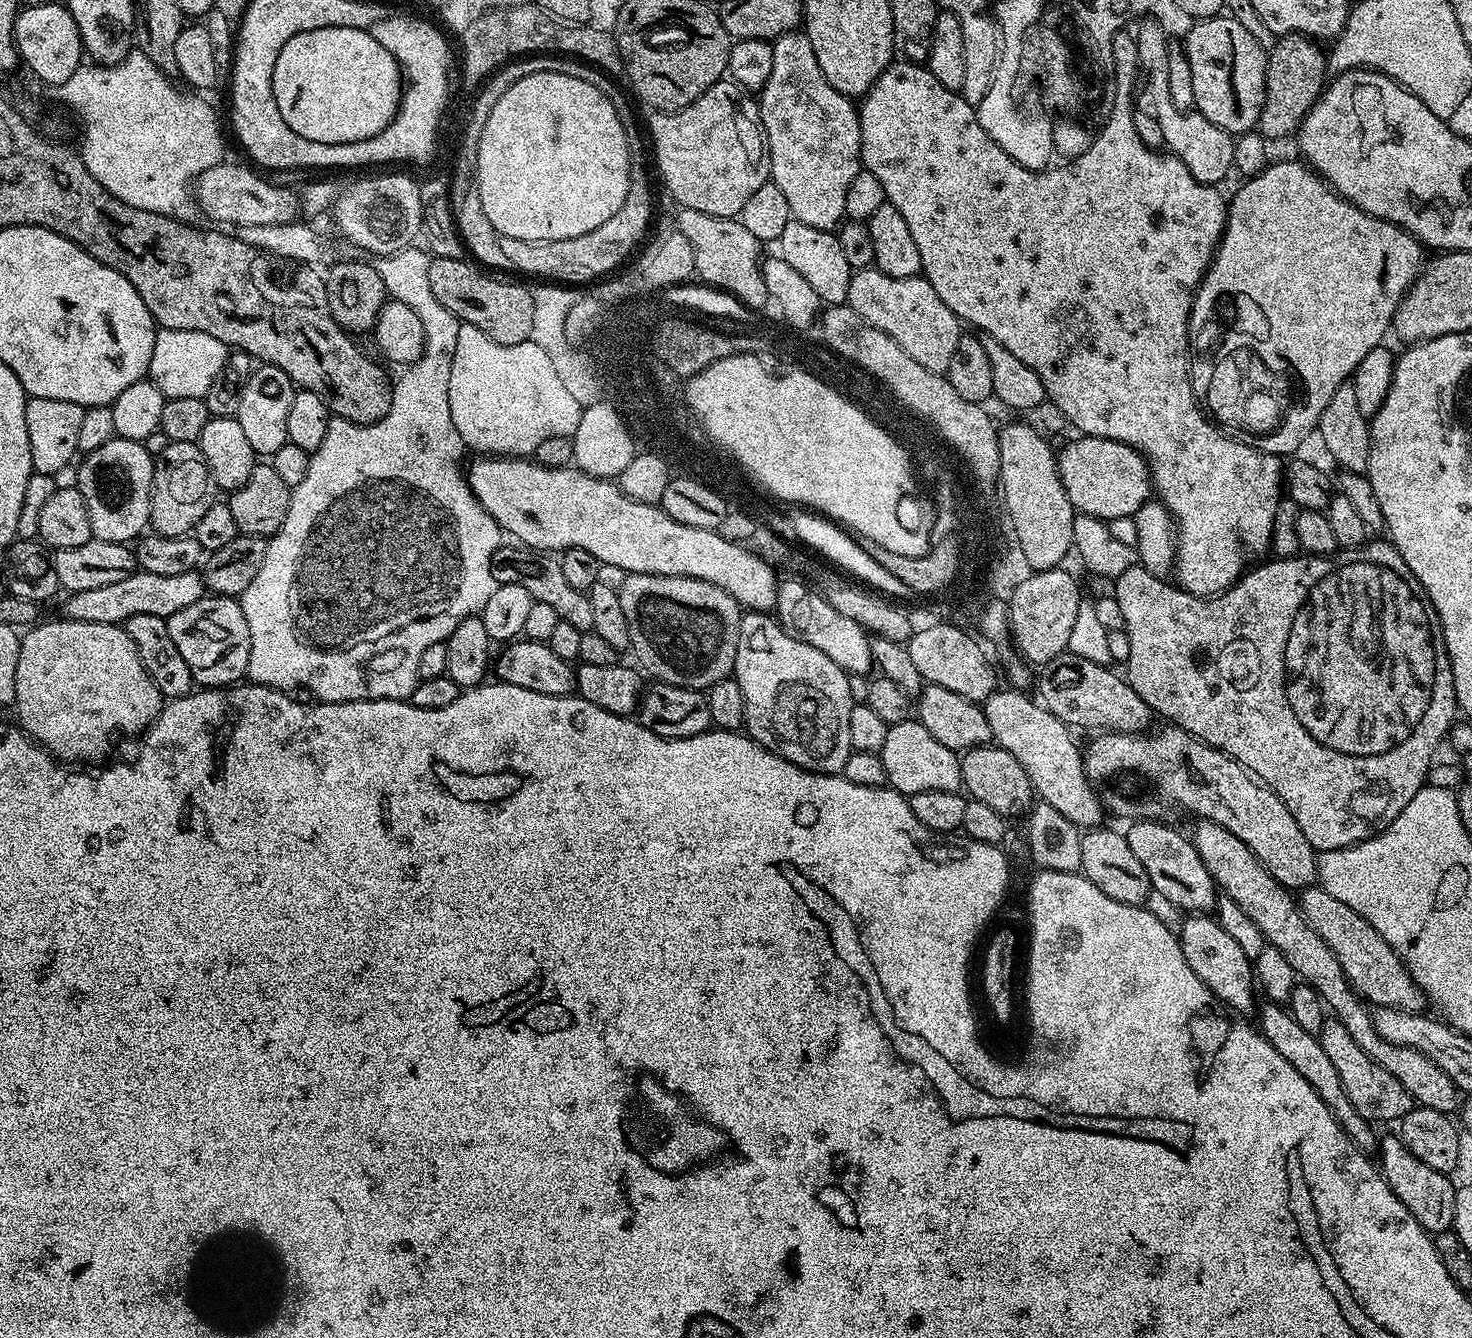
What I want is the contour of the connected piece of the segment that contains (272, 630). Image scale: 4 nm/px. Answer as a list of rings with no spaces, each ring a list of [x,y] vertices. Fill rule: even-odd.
[[[409,246],[409,247],[407,247],[407,248],[404,248],[404,249],[402,249],[402,250],[398,250],[398,251],[397,251],[397,252],[395,252],[395,253],[394,253],[394,254],[390,254],[390,255],[389,255],[389,256],[381,256],[381,257],[379,257],[379,259],[377,259],[377,260],[376,260],[376,261],[375,261],[375,266],[376,266],[376,269],[377,269],[377,270],[378,270],[378,274],[379,274],[379,275],[380,275],[380,277],[381,277],[381,278],[382,278],[382,282],[383,282],[383,283],[384,283],[384,291],[385,291],[385,293],[387,293],[387,295],[388,295],[388,296],[389,296],[389,297],[391,297],[391,299],[393,299],[393,300],[397,300],[397,301],[398,301],[398,302],[402,302],[402,303],[404,303],[404,305],[405,305],[405,306],[410,306],[410,310],[414,310],[414,314],[418,314],[418,318],[422,318],[422,334],[423,334],[423,335],[424,335],[424,352],[423,352],[423,353],[422,353],[422,355],[420,355],[420,357],[418,357],[418,358],[417,358],[417,359],[416,359],[416,360],[415,360],[415,362],[414,362],[414,363],[413,363],[413,364],[410,364],[410,365],[407,365],[407,367],[405,367],[405,368],[404,368],[404,369],[403,369],[403,372],[404,372],[404,377],[402,377],[402,378],[401,378],[401,380],[400,380],[400,381],[398,381],[398,382],[397,382],[397,381],[395,381],[395,383],[393,383],[393,384],[392,384],[392,409],[390,409],[390,411],[388,411],[388,413],[387,413],[387,414],[385,414],[385,416],[383,416],[383,418],[382,418],[382,419],[381,419],[381,420],[379,420],[379,421],[378,421],[378,422],[374,422],[374,423],[373,423],[373,424],[355,424],[355,423],[354,423],[354,422],[350,422],[350,421],[349,421],[349,420],[341,420],[341,419],[339,419],[339,418],[332,418],[332,419],[329,419],[329,421],[328,421],[328,429],[327,429],[327,430],[326,430],[326,438],[322,438],[322,446],[318,446],[318,450],[317,450],[317,451],[316,451],[316,452],[314,452],[314,453],[311,453],[311,456],[310,456],[310,459],[309,459],[309,461],[308,461],[308,469],[307,469],[307,470],[306,470],[306,478],[302,478],[302,482],[298,482],[298,486],[297,486],[297,487],[296,487],[296,488],[294,488],[294,489],[292,489],[292,497],[291,497],[291,498],[290,498],[290,510],[286,510],[286,522],[282,522],[282,526],[281,526],[281,527],[280,527],[280,529],[279,529],[279,530],[277,530],[277,531],[276,531],[276,533],[275,533],[275,534],[274,534],[274,535],[273,535],[273,536],[271,536],[271,537],[270,537],[270,539],[269,539],[269,540],[268,540],[268,545],[267,545],[267,546],[266,546],[266,559],[265,559],[265,560],[263,560],[263,562],[262,562],[262,567],[261,567],[261,568],[259,568],[259,570],[258,570],[258,574],[257,574],[257,576],[256,576],[256,577],[255,577],[255,578],[254,578],[254,582],[250,582],[250,586],[246,586],[246,590],[245,590],[245,591],[244,591],[244,594],[243,594],[243,596],[241,596],[241,597],[239,597],[239,602],[240,602],[240,609],[242,609],[242,611],[243,611],[243,612],[244,612],[244,613],[245,613],[245,614],[246,614],[246,626],[250,626],[250,662],[249,662],[249,663],[248,663],[248,674],[247,674],[247,679],[248,679],[248,680],[249,680],[249,681],[251,681],[251,683],[253,683],[253,684],[264,684],[264,685],[266,685],[266,687],[268,687],[268,688],[278,688],[278,689],[281,689],[281,690],[293,690],[293,689],[292,689],[292,688],[309,688],[309,690],[310,690],[310,691],[312,691],[312,692],[313,692],[313,694],[314,694],[314,695],[316,695],[316,696],[317,696],[317,697],[316,697],[316,698],[315,698],[315,699],[316,699],[316,700],[317,700],[317,701],[320,701],[320,702],[323,702],[323,703],[326,703],[326,704],[337,704],[337,703],[338,703],[338,702],[354,702],[354,701],[355,701],[355,700],[408,700],[408,699],[409,699],[409,697],[411,697],[411,694],[412,694],[412,691],[413,691],[413,690],[414,690],[414,686],[415,686],[415,685],[416,685],[416,684],[417,684],[417,683],[418,683],[418,657],[420,657],[420,656],[421,656],[421,654],[423,654],[423,653],[424,653],[424,652],[425,652],[425,650],[427,650],[427,648],[428,648],[428,647],[429,647],[429,646],[434,646],[434,645],[435,645],[435,644],[443,644],[443,643],[445,643],[445,641],[447,641],[447,639],[448,639],[448,636],[449,636],[449,635],[450,635],[450,633],[452,633],[452,631],[453,631],[453,630],[454,630],[454,629],[456,629],[456,627],[457,627],[457,626],[458,626],[458,622],[462,622],[462,621],[463,621],[463,620],[465,620],[465,619],[466,619],[466,617],[467,617],[467,616],[469,616],[469,614],[472,614],[472,613],[476,613],[476,614],[479,614],[479,613],[480,613],[480,612],[481,612],[481,611],[482,611],[482,610],[483,610],[483,609],[484,609],[484,607],[485,607],[485,606],[486,606],[486,602],[490,602],[490,594],[494,594],[494,590],[495,590],[495,589],[496,589],[496,587],[498,587],[498,585],[497,585],[497,583],[496,583],[496,579],[495,579],[495,578],[494,578],[494,574],[493,574],[493,573],[492,573],[492,555],[493,555],[493,554],[494,554],[494,550],[495,550],[495,549],[496,549],[496,548],[498,548],[498,547],[501,547],[501,544],[502,544],[502,540],[500,540],[500,536],[501,536],[501,537],[502,537],[502,529],[501,529],[501,527],[500,527],[500,525],[499,525],[499,524],[496,524],[496,523],[495,523],[495,522],[494,522],[494,518],[490,518],[490,514],[486,514],[486,510],[485,510],[485,509],[484,509],[484,507],[483,507],[483,506],[482,506],[482,505],[480,505],[480,503],[479,503],[479,502],[478,502],[478,498],[474,498],[474,494],[473,494],[473,493],[472,493],[472,491],[471,491],[471,490],[470,490],[470,486],[469,486],[469,485],[468,485],[468,482],[467,482],[467,479],[466,479],[466,476],[465,476],[465,473],[464,473],[464,472],[463,472],[463,471],[462,471],[462,464],[461,464],[461,468],[460,468],[460,464],[459,464],[459,460],[460,460],[460,459],[462,459],[462,458],[463,458],[463,456],[464,456],[464,453],[466,453],[466,447],[465,447],[465,444],[464,444],[464,442],[463,442],[463,440],[462,440],[462,438],[461,438],[461,437],[460,437],[460,436],[459,436],[459,434],[458,434],[458,430],[456,430],[456,429],[455,429],[455,426],[454,426],[454,421],[453,421],[453,419],[452,419],[452,417],[451,417],[451,416],[450,416],[450,403],[449,403],[449,395],[448,395],[448,393],[447,393],[447,386],[448,386],[448,385],[449,385],[449,383],[450,383],[450,370],[451,370],[451,367],[452,367],[452,365],[453,365],[453,359],[454,359],[454,348],[455,348],[455,347],[456,347],[456,345],[457,345],[457,337],[458,337],[458,330],[459,330],[459,328],[460,328],[460,325],[461,325],[461,323],[460,323],[460,319],[458,319],[458,318],[457,318],[457,316],[455,316],[455,315],[454,315],[454,314],[450,314],[450,310],[446,310],[446,306],[442,306],[442,302],[438,302],[438,298],[434,298],[434,290],[430,290],[430,256],[429,256],[429,253],[428,253],[428,252],[427,252],[427,251],[425,251],[425,249],[424,249],[424,248],[423,248],[423,247],[420,247],[420,248],[421,248],[421,249],[420,249],[420,248],[416,248],[416,247],[417,247],[417,246]]]

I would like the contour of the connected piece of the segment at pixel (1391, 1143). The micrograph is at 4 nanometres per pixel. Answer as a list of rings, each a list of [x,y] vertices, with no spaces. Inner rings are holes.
[[[1392,1134],[1379,1141],[1378,1167],[1384,1173],[1384,1178],[1394,1190],[1394,1194],[1414,1214],[1414,1218],[1430,1234],[1447,1232],[1455,1225],[1456,1211],[1456,1187],[1453,1186],[1448,1174],[1439,1172],[1426,1166],[1426,1163],[1419,1161],[1400,1139],[1399,1135]]]

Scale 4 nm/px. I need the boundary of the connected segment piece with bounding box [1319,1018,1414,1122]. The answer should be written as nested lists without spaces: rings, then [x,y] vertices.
[[[1335,1018],[1325,1019],[1319,1038],[1322,1050],[1326,1050],[1334,1070],[1338,1070],[1338,1078],[1342,1078],[1342,1090],[1346,1090],[1350,1106],[1354,1106],[1354,1110],[1358,1110],[1364,1120],[1399,1122],[1413,1109],[1414,1101],[1406,1086],[1402,1086],[1402,1082],[1398,1082],[1398,1078],[1390,1074],[1390,1070],[1382,1070],[1382,1066],[1378,1066],[1378,1062],[1374,1062],[1374,1058],[1370,1058],[1366,1050],[1362,1050],[1362,1046],[1354,1042],[1354,1038],[1350,1038],[1350,1033],[1346,1031],[1346,1026],[1342,1026],[1342,1022]]]

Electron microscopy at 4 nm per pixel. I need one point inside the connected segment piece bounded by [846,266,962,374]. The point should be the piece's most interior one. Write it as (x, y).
(908, 309)

